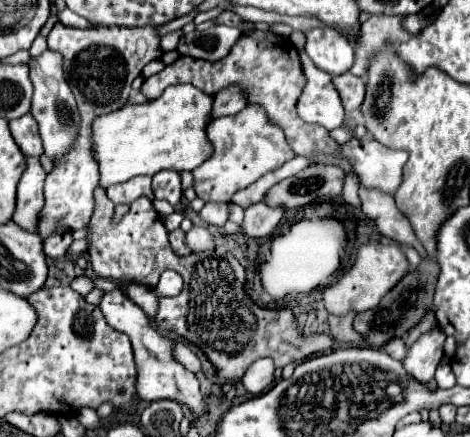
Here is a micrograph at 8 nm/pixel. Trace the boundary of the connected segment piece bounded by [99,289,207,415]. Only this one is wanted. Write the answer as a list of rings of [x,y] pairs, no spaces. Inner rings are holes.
[[[113,289],[105,293],[103,301],[99,303],[99,309],[103,311],[107,323],[113,329],[123,331],[131,339],[131,345],[135,351],[135,365],[137,365],[137,393],[143,401],[151,403],[159,399],[173,399],[181,405],[187,405],[193,413],[201,415],[207,411],[207,405],[203,403],[203,397],[199,393],[199,381],[195,373],[187,371],[173,355],[175,341],[157,333],[157,329],[149,325],[147,315],[121,289]]]

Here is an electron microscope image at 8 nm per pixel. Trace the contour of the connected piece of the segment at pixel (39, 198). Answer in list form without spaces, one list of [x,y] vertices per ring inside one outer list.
[[[29,157],[27,159],[27,169],[19,181],[17,187],[17,209],[13,215],[13,221],[37,235],[37,213],[41,211],[43,201],[43,181],[45,181],[45,171],[39,165],[39,157]]]

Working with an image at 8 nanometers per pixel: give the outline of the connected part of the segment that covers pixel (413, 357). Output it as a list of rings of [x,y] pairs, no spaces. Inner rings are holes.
[[[435,327],[429,333],[423,333],[407,351],[405,359],[401,361],[405,365],[405,371],[421,383],[429,383],[435,375],[435,369],[439,365],[439,359],[443,355],[443,341],[445,333]]]

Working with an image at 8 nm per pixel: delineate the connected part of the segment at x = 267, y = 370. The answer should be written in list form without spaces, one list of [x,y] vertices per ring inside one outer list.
[[[257,359],[243,375],[241,383],[243,387],[253,393],[253,395],[261,395],[265,393],[271,385],[273,385],[273,373],[275,373],[275,363],[273,359]]]

